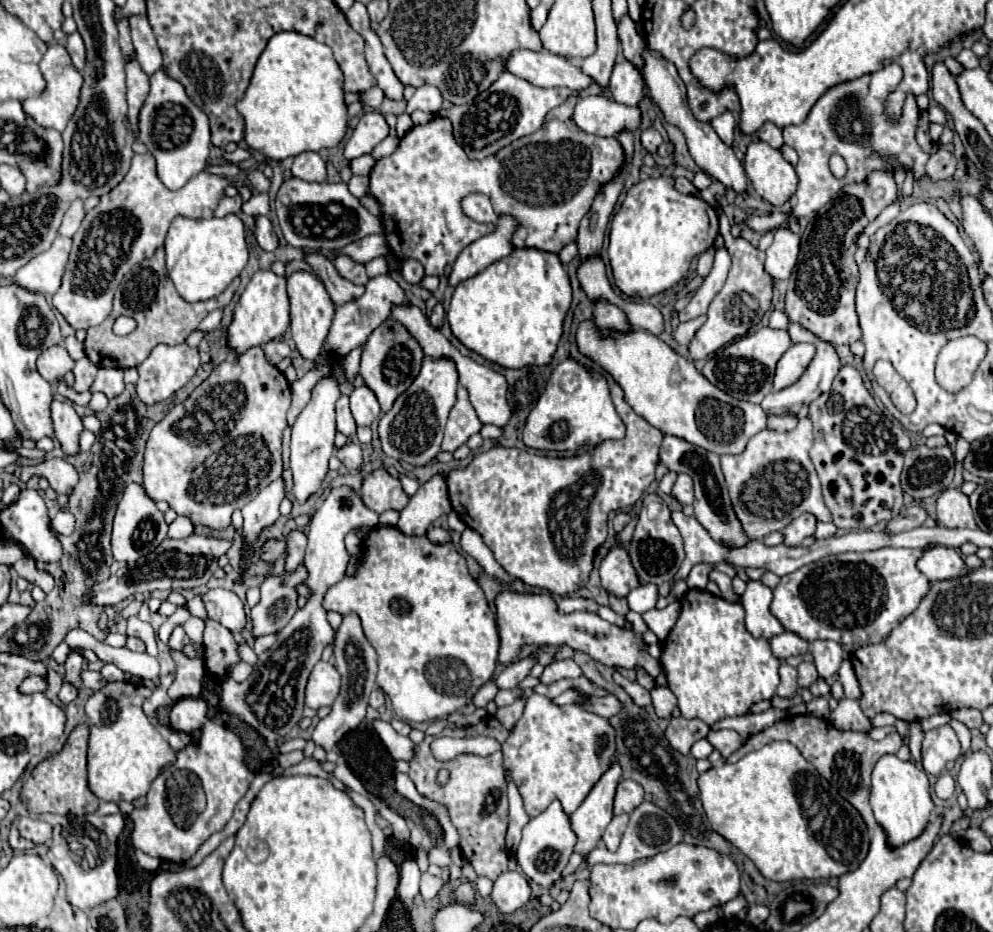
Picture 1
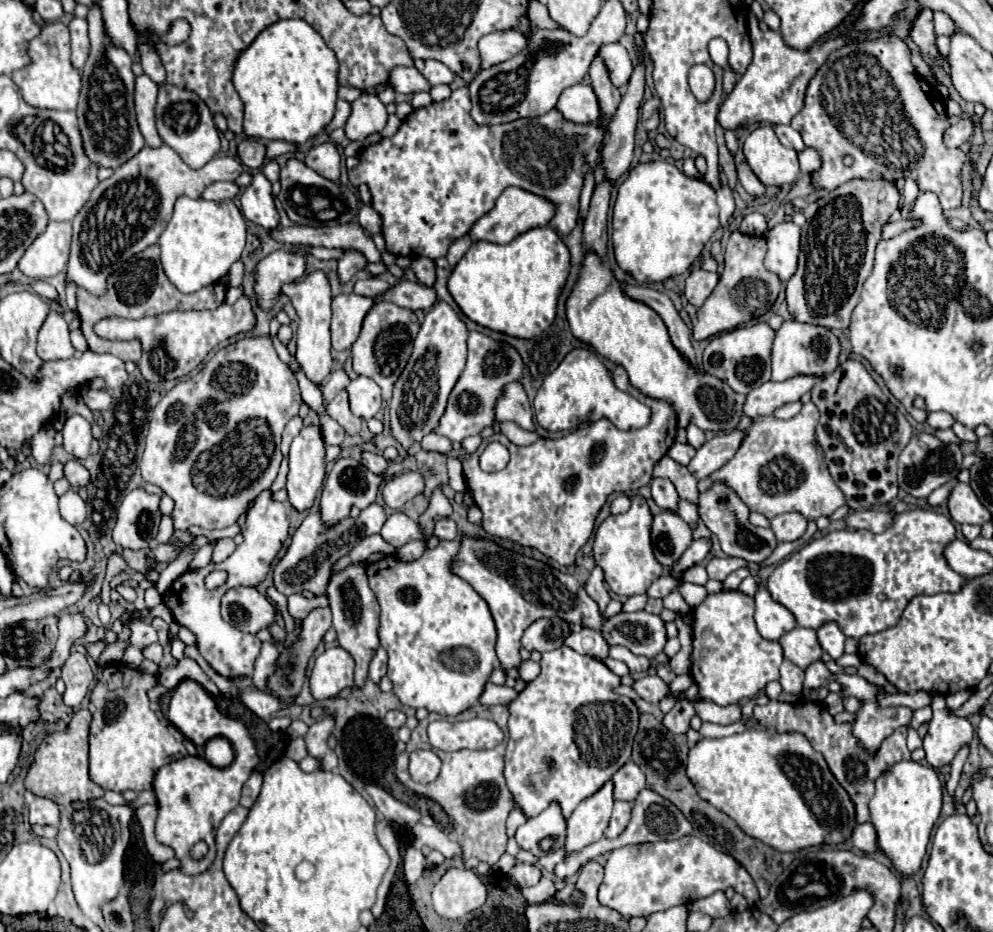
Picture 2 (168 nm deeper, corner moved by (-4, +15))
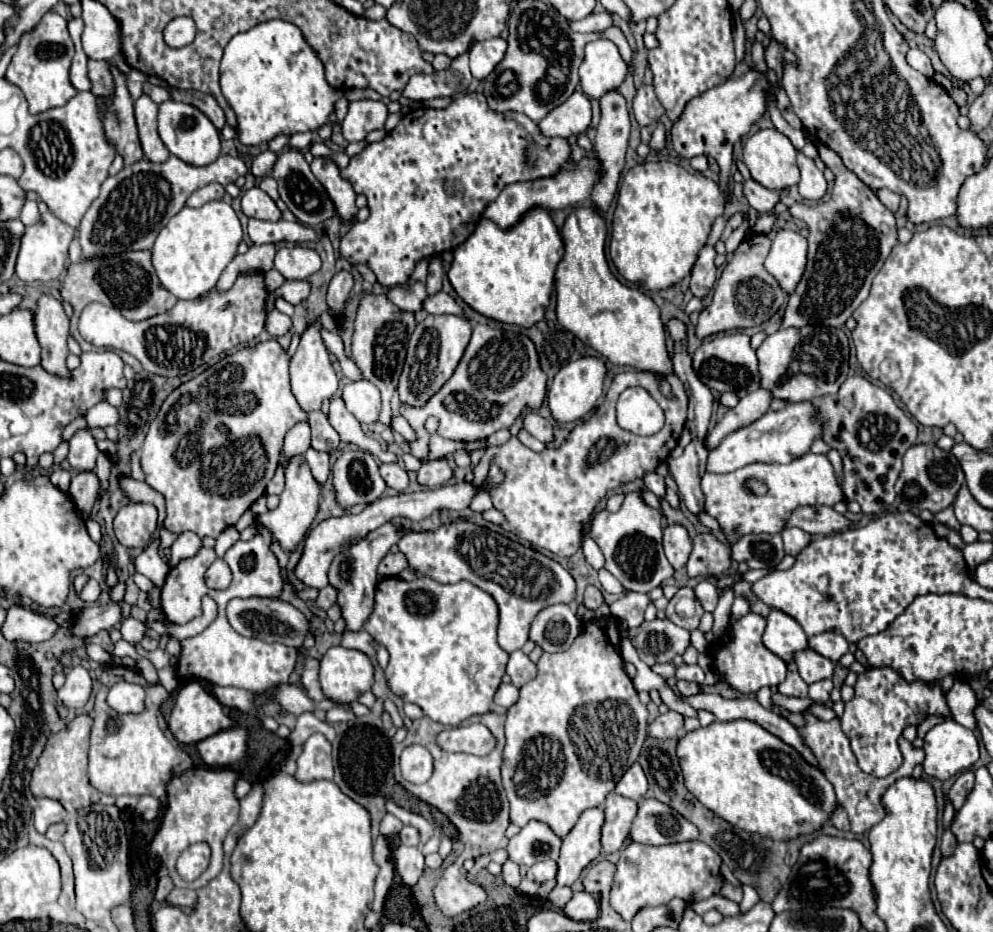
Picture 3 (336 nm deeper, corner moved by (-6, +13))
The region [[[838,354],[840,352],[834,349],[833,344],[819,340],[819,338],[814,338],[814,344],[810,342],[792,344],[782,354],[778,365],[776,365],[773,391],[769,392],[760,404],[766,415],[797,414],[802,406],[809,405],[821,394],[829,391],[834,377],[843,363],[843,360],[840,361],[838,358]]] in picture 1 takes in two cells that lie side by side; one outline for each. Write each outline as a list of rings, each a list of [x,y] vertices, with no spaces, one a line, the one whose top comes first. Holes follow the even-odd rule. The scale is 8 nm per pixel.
[[[814,338],[814,345],[816,347],[816,355],[812,358],[810,365],[799,380],[792,386],[784,388],[783,390],[769,392],[762,400],[760,407],[766,412],[766,415],[789,415],[789,413],[797,414],[802,406],[809,405],[814,400],[817,400],[821,394],[829,391],[832,387],[834,377],[841,368],[843,360],[840,361],[837,349],[834,349],[833,344],[829,344],[819,338]]]
[[[795,343],[782,354],[776,365],[773,377],[773,391],[783,390],[792,386],[804,374],[816,355],[813,343]]]

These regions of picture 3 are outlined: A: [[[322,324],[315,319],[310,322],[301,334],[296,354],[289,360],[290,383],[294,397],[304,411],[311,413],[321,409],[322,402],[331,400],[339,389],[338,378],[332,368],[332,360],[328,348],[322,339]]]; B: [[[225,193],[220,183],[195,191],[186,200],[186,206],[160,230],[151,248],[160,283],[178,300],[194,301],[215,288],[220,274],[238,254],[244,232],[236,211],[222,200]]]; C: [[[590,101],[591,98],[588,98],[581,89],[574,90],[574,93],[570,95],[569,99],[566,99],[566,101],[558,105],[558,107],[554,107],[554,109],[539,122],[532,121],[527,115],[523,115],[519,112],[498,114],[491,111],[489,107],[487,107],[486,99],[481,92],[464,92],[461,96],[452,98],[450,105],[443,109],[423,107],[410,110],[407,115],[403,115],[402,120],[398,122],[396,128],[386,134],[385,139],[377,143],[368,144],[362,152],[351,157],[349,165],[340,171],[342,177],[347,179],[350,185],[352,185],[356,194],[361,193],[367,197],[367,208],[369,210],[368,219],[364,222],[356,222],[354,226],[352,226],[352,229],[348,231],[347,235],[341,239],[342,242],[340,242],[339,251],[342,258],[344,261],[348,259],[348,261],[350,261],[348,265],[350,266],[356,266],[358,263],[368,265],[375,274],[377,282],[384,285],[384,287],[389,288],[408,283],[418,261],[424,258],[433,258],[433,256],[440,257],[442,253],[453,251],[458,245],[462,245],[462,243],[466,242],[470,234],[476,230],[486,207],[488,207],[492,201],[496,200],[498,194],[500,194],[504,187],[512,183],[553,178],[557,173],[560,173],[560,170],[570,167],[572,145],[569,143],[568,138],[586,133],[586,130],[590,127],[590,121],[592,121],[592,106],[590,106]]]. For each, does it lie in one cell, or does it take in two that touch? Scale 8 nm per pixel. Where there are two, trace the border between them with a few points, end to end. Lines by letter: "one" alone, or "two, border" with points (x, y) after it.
A: one
B: two, border (221, 200), (210, 200), (196, 207), (186, 206)
C: two, border (537, 122), (537, 126), (547, 136), (563, 136), (567, 138)

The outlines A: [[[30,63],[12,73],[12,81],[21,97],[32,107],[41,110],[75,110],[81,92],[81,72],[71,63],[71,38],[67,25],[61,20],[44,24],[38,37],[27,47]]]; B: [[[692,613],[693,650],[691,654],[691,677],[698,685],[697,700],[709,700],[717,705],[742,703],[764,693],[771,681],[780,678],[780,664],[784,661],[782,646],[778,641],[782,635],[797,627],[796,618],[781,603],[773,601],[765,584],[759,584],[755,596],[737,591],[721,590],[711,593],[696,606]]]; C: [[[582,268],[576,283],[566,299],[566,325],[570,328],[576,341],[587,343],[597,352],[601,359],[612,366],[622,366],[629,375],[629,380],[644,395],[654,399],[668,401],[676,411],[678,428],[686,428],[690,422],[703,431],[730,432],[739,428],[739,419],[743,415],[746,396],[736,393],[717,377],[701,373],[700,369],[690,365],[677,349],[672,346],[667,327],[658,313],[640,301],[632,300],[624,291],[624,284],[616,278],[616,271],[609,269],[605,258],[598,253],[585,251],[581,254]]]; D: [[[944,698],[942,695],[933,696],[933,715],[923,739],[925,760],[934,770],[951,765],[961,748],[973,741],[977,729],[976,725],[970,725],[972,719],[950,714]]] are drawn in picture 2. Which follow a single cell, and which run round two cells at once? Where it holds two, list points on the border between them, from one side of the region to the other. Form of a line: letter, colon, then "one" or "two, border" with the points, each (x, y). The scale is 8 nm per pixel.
A: one
B: two, border (753, 596), (753, 617), (757, 631), (767, 640), (775, 640), (777, 642)
C: one
D: one

